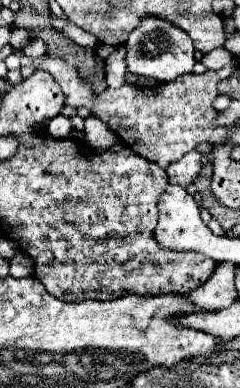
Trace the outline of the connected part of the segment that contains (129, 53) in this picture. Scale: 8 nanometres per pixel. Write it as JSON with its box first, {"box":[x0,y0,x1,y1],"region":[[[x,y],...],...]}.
{"box":[126,16,194,82],"region":[[[148,16],[142,20],[140,28],[136,28],[126,42],[126,68],[134,76],[156,78],[158,82],[170,82],[182,74],[192,72],[194,68],[194,46],[186,32],[176,28],[174,24]]]}

